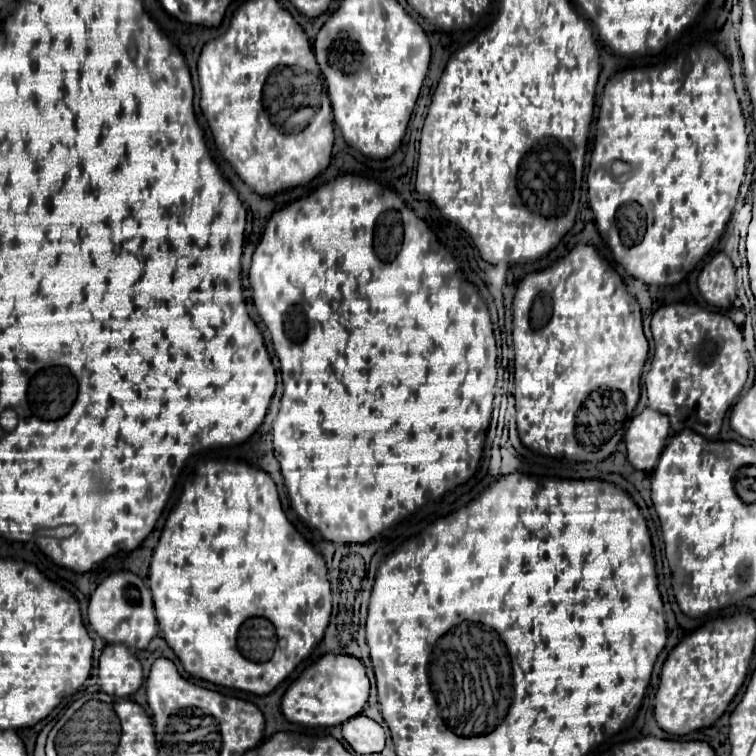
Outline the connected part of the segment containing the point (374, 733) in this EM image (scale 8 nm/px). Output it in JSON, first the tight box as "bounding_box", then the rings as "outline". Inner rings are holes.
{"bounding_box":[342,713,384,755],"outline":[[[362,713],[342,723],[342,735],[358,755],[372,755],[384,749],[384,729]]]}

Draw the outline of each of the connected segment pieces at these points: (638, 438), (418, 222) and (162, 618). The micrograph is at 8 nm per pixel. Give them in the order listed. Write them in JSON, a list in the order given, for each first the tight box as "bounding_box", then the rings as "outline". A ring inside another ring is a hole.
[{"bounding_box":[624,407,670,473],"outline":[[[646,407],[640,415],[632,417],[624,435],[630,465],[634,469],[652,473],[666,445],[668,435],[670,435],[670,423],[664,413]]]},{"bounding_box":[250,173,497,543],"outline":[[[346,173],[274,211],[272,217],[266,221],[264,235],[252,255],[250,285],[254,291],[252,297],[256,311],[260,313],[272,335],[274,351],[282,365],[280,369],[284,395],[274,421],[274,457],[282,467],[284,483],[288,483],[286,489],[294,511],[310,527],[318,529],[324,539],[334,543],[366,543],[374,539],[382,529],[414,513],[424,503],[428,491],[432,491],[434,495],[442,495],[444,491],[468,481],[476,473],[490,423],[497,380],[496,341],[492,333],[490,313],[476,287],[462,277],[462,271],[458,269],[454,257],[436,241],[430,227],[420,217],[416,217],[416,213],[400,199],[398,193],[366,177]],[[388,209],[400,211],[404,241],[396,259],[390,263],[382,263],[374,253],[372,233],[378,215]]]},{"bounding_box":[147,459,332,695],"outline":[[[212,459],[212,461],[204,463],[196,471],[194,481],[186,487],[186,491],[182,493],[176,509],[166,519],[166,525],[164,525],[162,535],[160,535],[160,541],[158,541],[158,545],[154,549],[154,555],[152,555],[147,582],[152,592],[152,597],[154,597],[154,607],[156,607],[156,619],[158,619],[160,635],[166,639],[166,643],[178,655],[182,667],[190,675],[200,677],[200,679],[206,679],[206,681],[210,681],[214,685],[222,685],[222,687],[230,687],[230,689],[238,689],[238,691],[248,691],[248,693],[254,693],[254,695],[268,695],[280,681],[284,681],[294,671],[294,667],[302,659],[306,659],[310,655],[312,647],[324,637],[324,631],[326,631],[326,625],[328,625],[328,619],[330,619],[332,611],[330,581],[328,581],[328,571],[326,571],[324,557],[318,551],[314,551],[314,547],[286,519],[272,477],[266,471],[256,469],[256,467],[252,467],[252,465],[244,463],[244,461],[230,461],[230,459],[218,459],[218,461],[214,461]],[[254,615],[270,619],[274,623],[276,635],[278,635],[276,651],[274,651],[272,659],[264,663],[252,663],[252,661],[248,661],[248,659],[242,657],[238,653],[238,649],[236,649],[238,627],[244,623],[244,619],[254,617]]]}]

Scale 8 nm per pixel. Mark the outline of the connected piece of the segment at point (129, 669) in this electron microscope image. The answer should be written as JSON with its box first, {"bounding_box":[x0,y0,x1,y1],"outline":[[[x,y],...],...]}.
{"bounding_box":[100,643,144,697],"outline":[[[108,643],[100,655],[100,689],[116,697],[130,697],[144,681],[142,665],[120,643]]]}

